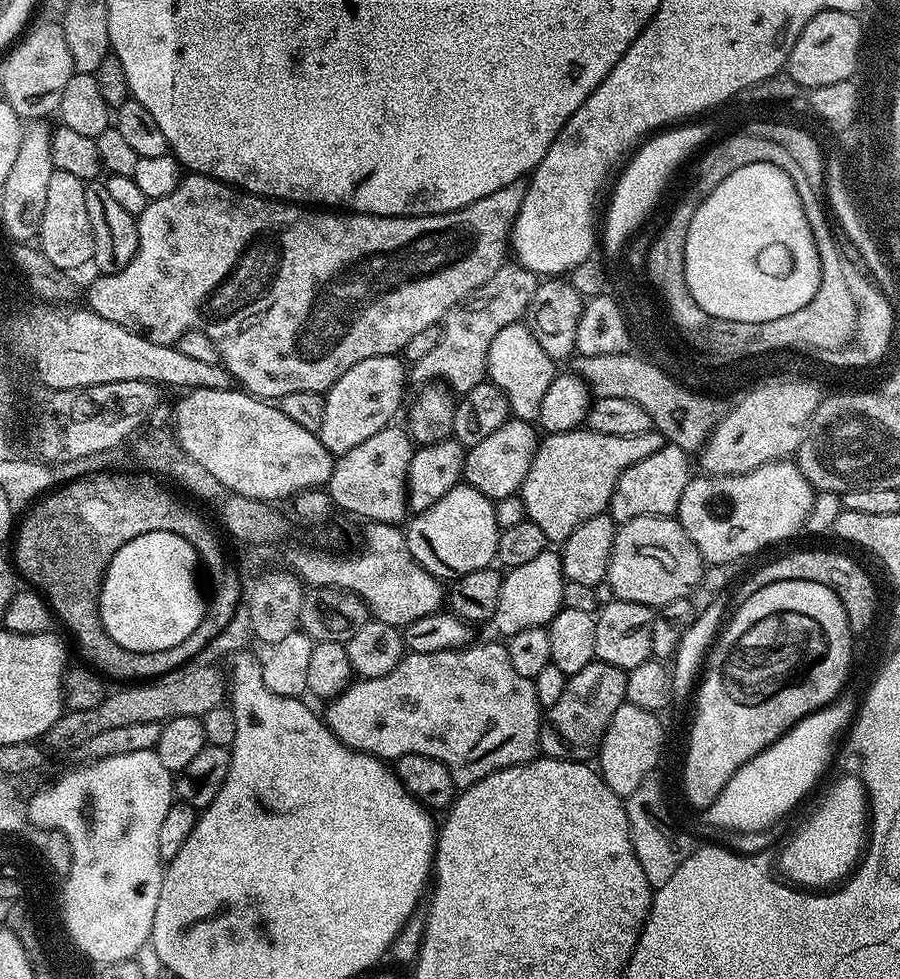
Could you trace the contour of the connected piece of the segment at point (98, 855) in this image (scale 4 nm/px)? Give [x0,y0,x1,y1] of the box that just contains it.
[26,750,174,960]

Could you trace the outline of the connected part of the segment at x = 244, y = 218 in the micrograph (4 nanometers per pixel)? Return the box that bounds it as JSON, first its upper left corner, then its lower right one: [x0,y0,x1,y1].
[86,174,527,402]

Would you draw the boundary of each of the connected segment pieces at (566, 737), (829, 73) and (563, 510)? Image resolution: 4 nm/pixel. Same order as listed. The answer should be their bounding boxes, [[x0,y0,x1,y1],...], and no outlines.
[[539,660,628,762],[786,12,859,87],[518,426,665,542]]

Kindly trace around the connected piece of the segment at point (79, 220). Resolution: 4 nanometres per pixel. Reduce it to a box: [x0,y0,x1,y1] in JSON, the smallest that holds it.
[38,170,94,270]

